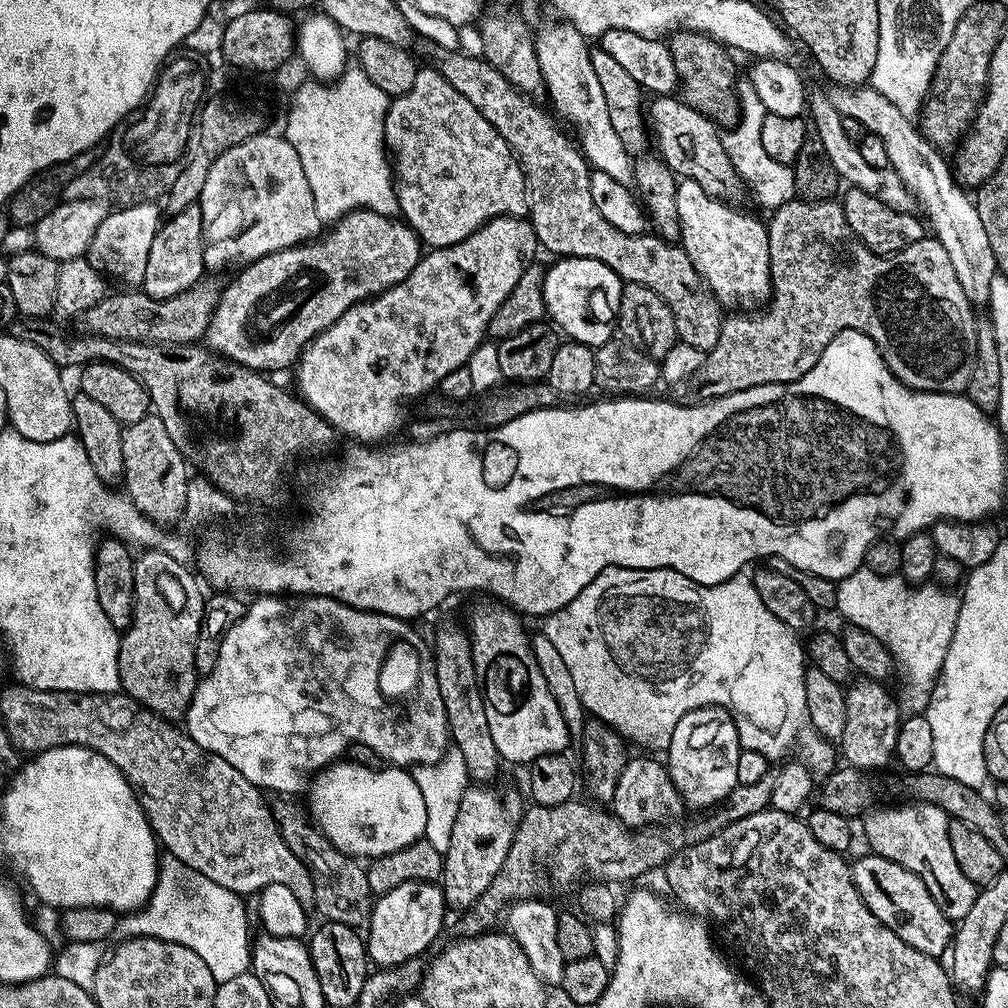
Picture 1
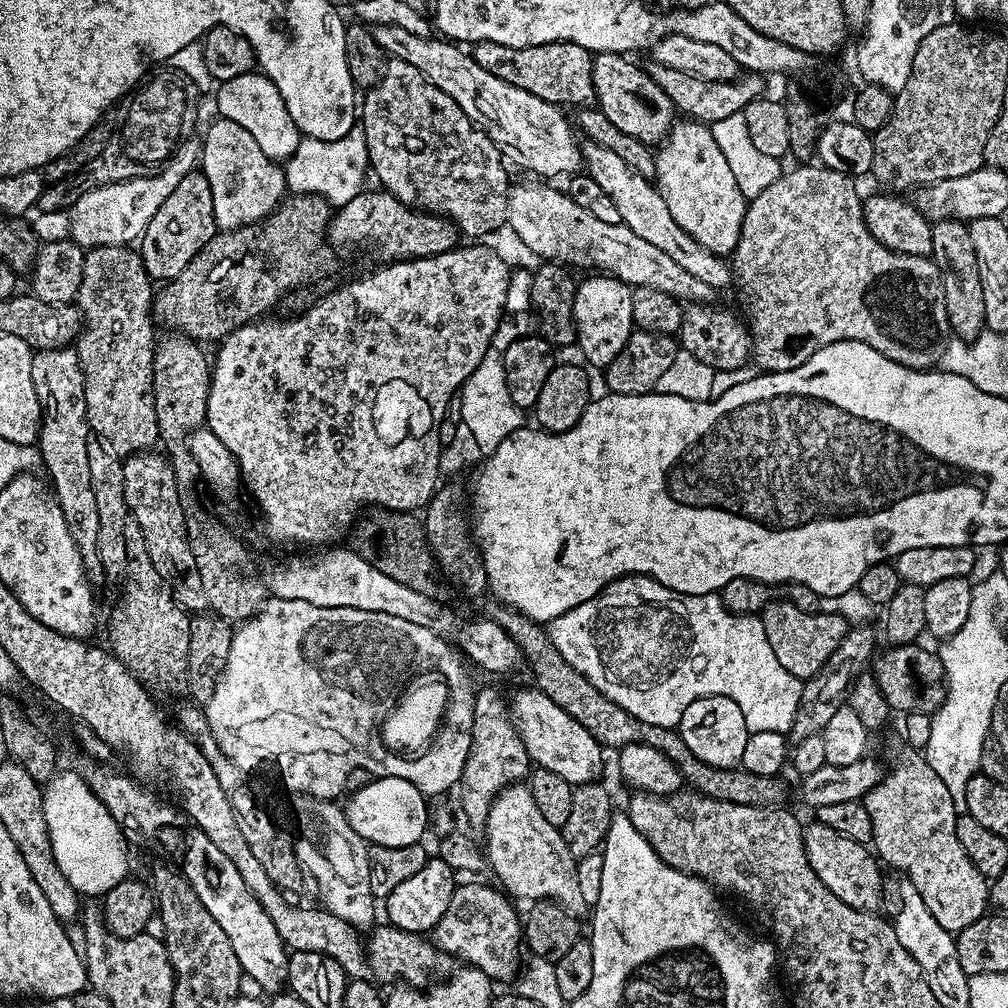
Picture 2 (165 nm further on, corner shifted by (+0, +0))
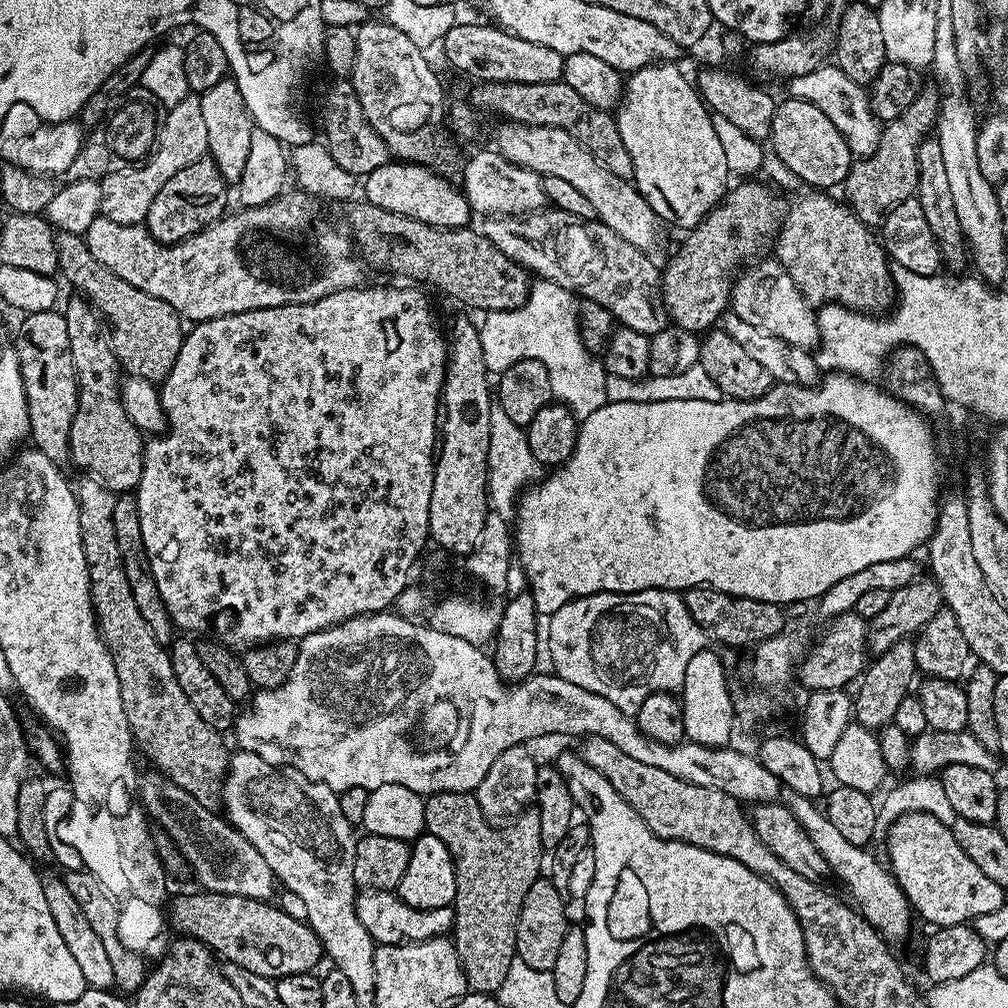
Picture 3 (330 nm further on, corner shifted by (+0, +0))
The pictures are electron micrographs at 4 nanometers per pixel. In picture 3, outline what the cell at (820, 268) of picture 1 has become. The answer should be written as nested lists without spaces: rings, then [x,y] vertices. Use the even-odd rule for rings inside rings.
[[[808,190],[805,196],[800,196],[792,205],[787,205],[780,221],[780,231],[774,237],[774,248],[776,244],[775,259],[779,260],[781,266],[794,278],[798,290],[805,296],[809,304],[813,306],[823,306],[825,304],[845,304],[847,308],[852,308],[856,312],[866,312],[869,314],[880,314],[893,307],[898,296],[898,289],[892,282],[892,268],[890,267],[890,257],[884,251],[883,243],[878,239],[877,233],[871,227],[859,220],[858,214],[843,199],[835,200],[832,194],[824,190]]]

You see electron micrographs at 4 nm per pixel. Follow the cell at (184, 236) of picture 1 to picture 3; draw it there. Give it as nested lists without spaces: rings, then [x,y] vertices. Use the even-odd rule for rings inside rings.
[[[211,156],[198,158],[198,162],[190,162],[190,166],[178,170],[162,190],[158,190],[158,198],[150,202],[146,227],[148,233],[163,244],[177,244],[179,240],[198,234],[215,220],[225,215],[228,204],[229,181],[225,180],[222,170],[213,162]]]

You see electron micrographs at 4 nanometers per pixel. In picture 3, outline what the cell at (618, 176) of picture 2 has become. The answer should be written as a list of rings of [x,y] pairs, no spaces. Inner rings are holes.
[[[763,260],[745,267],[745,272],[741,271],[735,277],[730,301],[731,311],[750,322],[752,326],[758,326],[794,346],[815,349],[820,343],[817,309],[809,304],[807,298],[798,290],[794,278],[790,278],[790,274],[781,266],[779,260]]]

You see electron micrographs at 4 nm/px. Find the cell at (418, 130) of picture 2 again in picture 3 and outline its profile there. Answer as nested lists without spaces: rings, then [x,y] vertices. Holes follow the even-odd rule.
[[[369,18],[365,20],[363,24],[355,29],[355,34],[356,45],[358,46],[358,58],[354,62],[354,70],[352,71],[350,79],[354,86],[354,90],[358,94],[358,102],[362,102],[362,112],[366,114],[370,126],[380,135],[382,140],[386,142],[389,153],[391,153],[397,161],[407,162],[409,164],[425,164],[428,168],[435,168],[437,172],[447,173],[449,171],[448,167],[456,160],[456,148],[448,141],[448,136],[444,133],[444,116],[446,120],[446,108],[444,112],[444,88],[440,85],[440,80],[436,77],[435,70],[428,65],[428,60],[424,57],[427,56],[425,49],[416,46],[406,34],[398,30],[397,26],[388,23],[384,18],[379,18],[379,20]]]

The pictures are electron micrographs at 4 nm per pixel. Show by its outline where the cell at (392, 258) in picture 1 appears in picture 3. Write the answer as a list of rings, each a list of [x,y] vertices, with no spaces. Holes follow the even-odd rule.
[[[389,162],[378,166],[378,170],[370,170],[368,176],[362,180],[362,196],[367,203],[382,206],[382,210],[390,210],[399,216],[414,218],[426,222],[432,228],[467,228],[473,223],[474,213],[468,204],[468,198],[459,187],[456,188],[448,181],[449,177],[435,168],[428,168],[425,164],[409,164],[407,162]]]

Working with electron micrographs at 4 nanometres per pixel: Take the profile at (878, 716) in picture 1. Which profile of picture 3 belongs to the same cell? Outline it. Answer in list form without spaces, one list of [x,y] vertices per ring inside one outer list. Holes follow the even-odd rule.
[[[906,813],[893,822],[886,832],[888,837],[888,860],[890,871],[896,878],[896,883],[906,894],[909,904],[912,905],[915,915],[920,916],[926,923],[936,928],[945,928],[955,924],[975,922],[982,914],[990,914],[998,910],[1006,902],[1006,892],[998,886],[998,882],[990,882],[970,858],[966,858],[966,850],[958,846],[951,827],[943,825],[938,818],[930,813]]]

